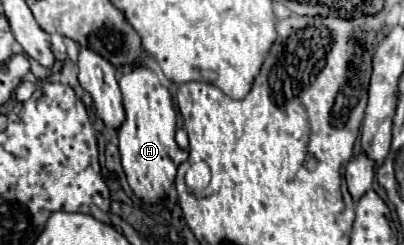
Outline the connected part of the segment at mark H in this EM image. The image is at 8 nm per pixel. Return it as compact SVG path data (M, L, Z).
M147 65L119 67L117 81L123 93L125 109L125 121L117 127L123 171L137 197L147 203L157 203L167 195L167 189L175 181L177 167L189 157L187 151L179 149L175 143L177 113L173 109L171 93L161 85L155 71Z

